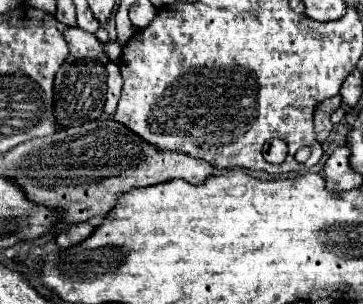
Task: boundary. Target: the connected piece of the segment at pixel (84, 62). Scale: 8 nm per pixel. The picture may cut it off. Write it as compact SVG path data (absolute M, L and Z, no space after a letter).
M69 27L63 32L63 38L69 46L69 56L55 74L53 84L53 114L59 128L81 126L89 120L97 120L103 114L105 92L107 92L107 62L103 44L91 34L79 27Z

